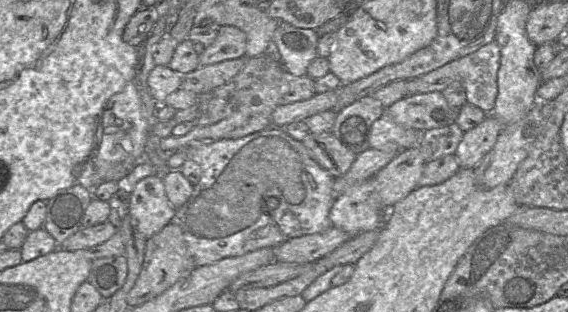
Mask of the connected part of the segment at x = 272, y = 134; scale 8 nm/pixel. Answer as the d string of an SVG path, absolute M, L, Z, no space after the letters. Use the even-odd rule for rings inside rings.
M270 126L237 139L192 142L180 150L202 170L191 196L176 208L171 221L182 229L196 266L240 256L263 247L276 247L292 238L320 233L333 226L329 212L336 200L333 191L335 177L311 157L302 141L291 137L284 128ZM272 188L279 189L278 195L269 196Z

